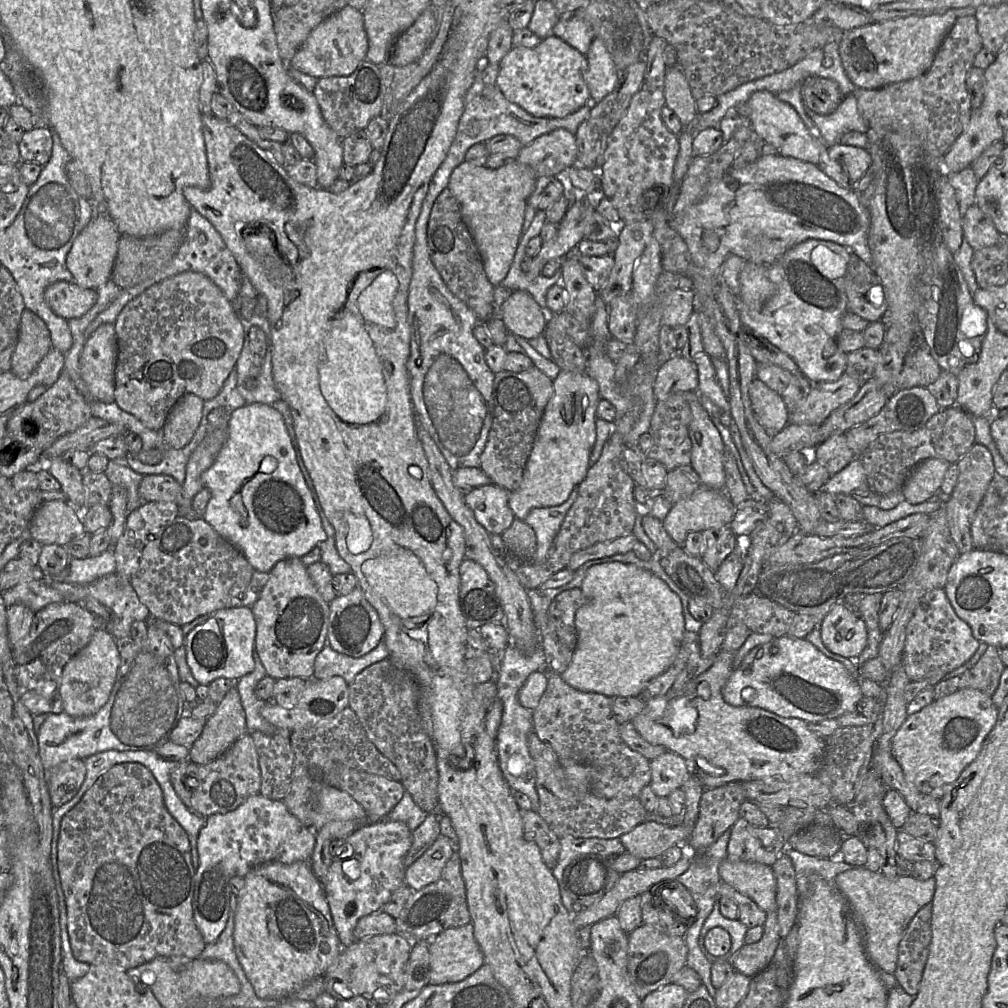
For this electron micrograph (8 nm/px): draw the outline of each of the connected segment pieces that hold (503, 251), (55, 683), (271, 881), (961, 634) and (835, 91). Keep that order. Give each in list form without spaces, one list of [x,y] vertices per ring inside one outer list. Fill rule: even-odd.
[[[516,159],[496,169],[463,161],[450,175],[447,187],[460,206],[462,220],[479,250],[487,279],[494,287],[506,277],[511,266],[521,236],[526,202],[536,180],[533,169]]]
[[[53,603],[36,612],[29,633],[11,646],[15,677],[21,690],[36,691],[44,696],[59,693],[59,683],[64,666],[89,643],[96,630],[97,618],[78,603]]]
[[[303,861],[291,864],[267,863],[252,869],[243,878],[245,885],[237,896],[233,934],[238,961],[258,998],[289,999],[312,979],[324,977],[342,950],[323,886],[313,874],[309,863]]]
[[[936,588],[920,599],[907,625],[902,666],[910,681],[947,674],[966,663],[979,644],[969,624],[957,616],[944,589]]]
[[[815,76],[805,80],[801,96],[804,105],[818,115],[833,113],[844,98],[836,81]]]

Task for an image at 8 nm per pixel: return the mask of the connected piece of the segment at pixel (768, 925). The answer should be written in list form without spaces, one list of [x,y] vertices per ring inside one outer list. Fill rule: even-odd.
[[[777,911],[767,913],[762,938],[754,943],[743,945],[730,958],[734,970],[747,977],[753,977],[766,968],[780,942]]]

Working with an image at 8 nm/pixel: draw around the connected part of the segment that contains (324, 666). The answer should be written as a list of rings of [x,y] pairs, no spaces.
[[[383,641],[361,657],[351,657],[339,653],[326,644],[315,659],[313,677],[316,679],[329,679],[340,676],[350,685],[366,667],[389,656],[390,652]]]

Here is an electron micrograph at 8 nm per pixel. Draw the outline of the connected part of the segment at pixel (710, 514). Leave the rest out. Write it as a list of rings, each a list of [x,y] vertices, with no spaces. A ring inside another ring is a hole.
[[[702,485],[692,495],[672,506],[663,520],[663,525],[671,539],[682,545],[689,533],[729,525],[736,509],[737,506],[731,501],[726,489],[714,490]]]

